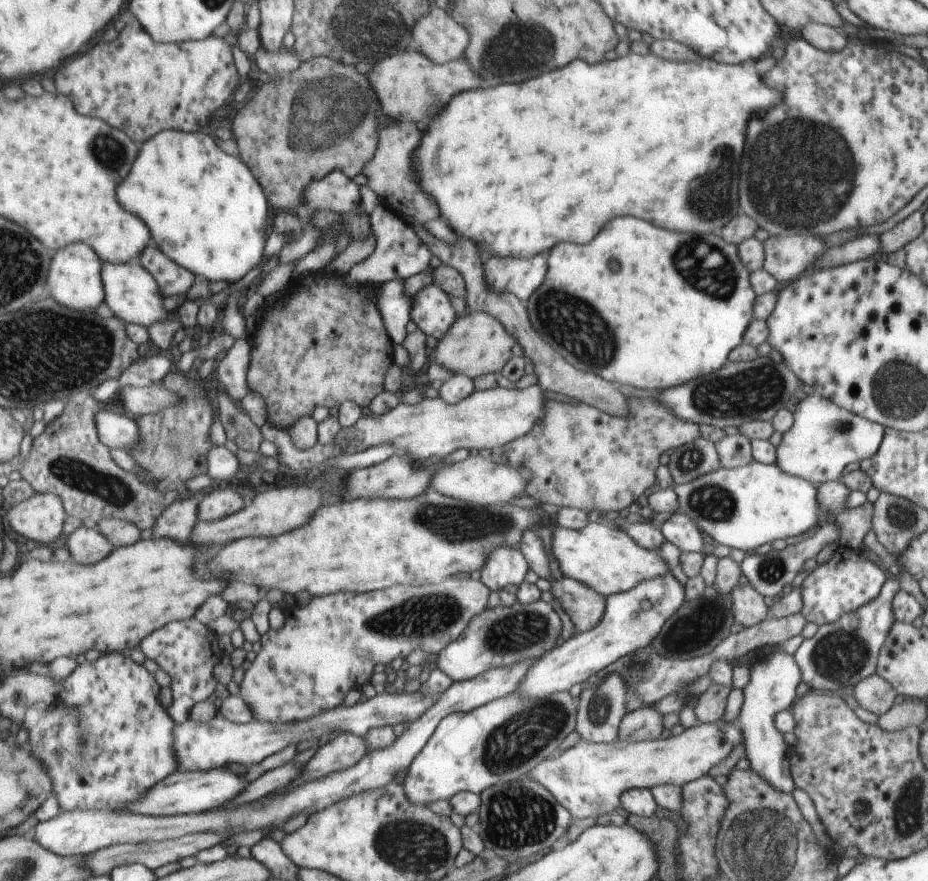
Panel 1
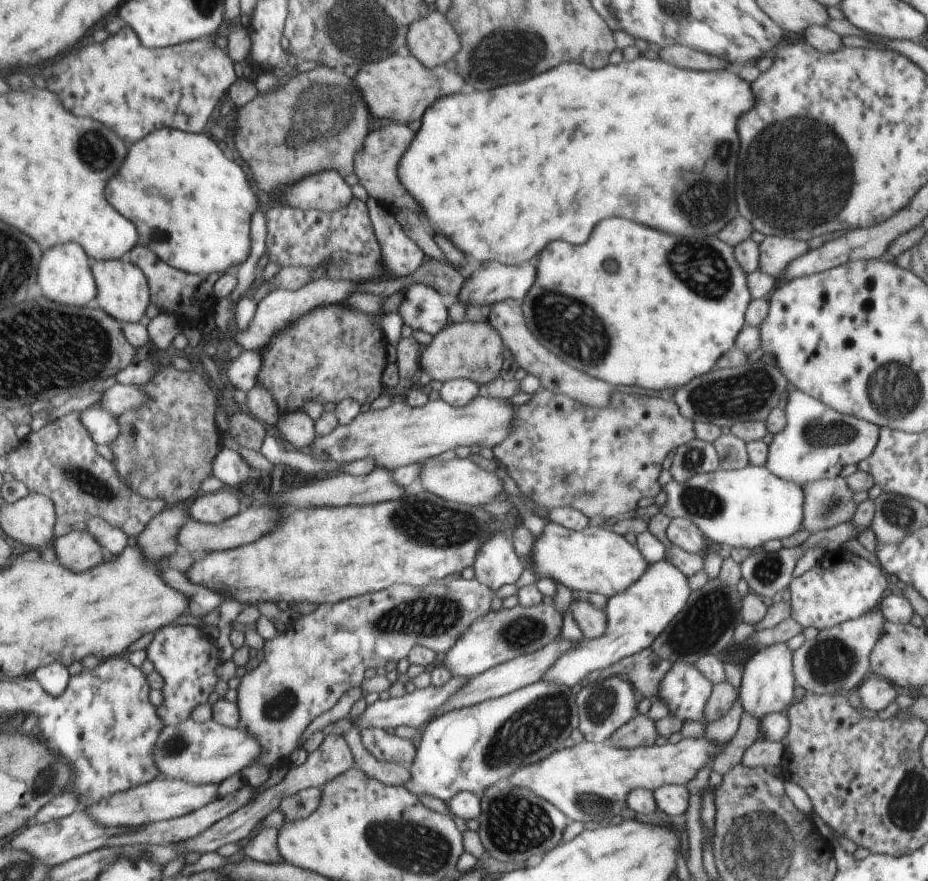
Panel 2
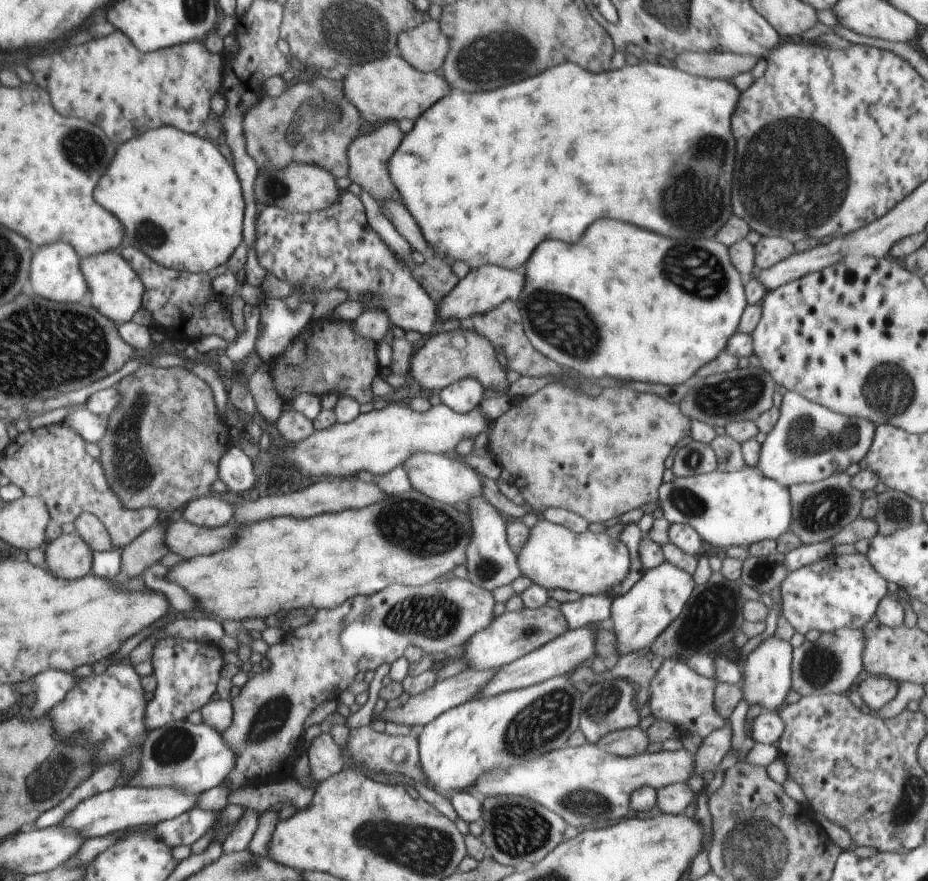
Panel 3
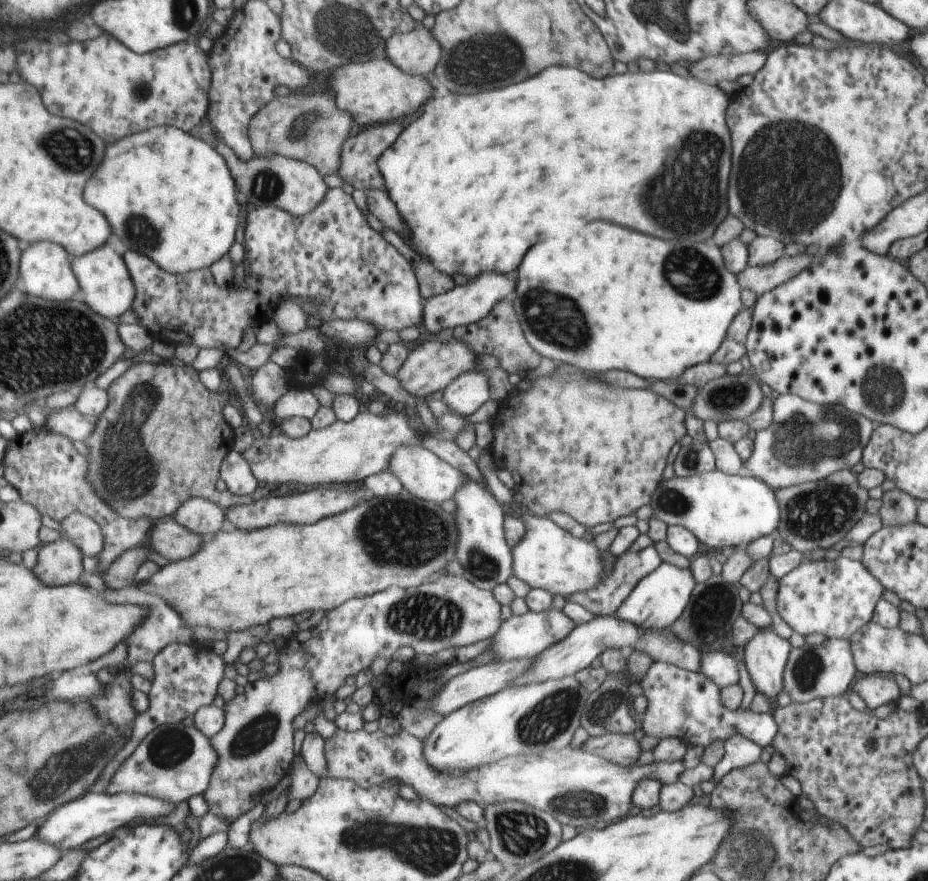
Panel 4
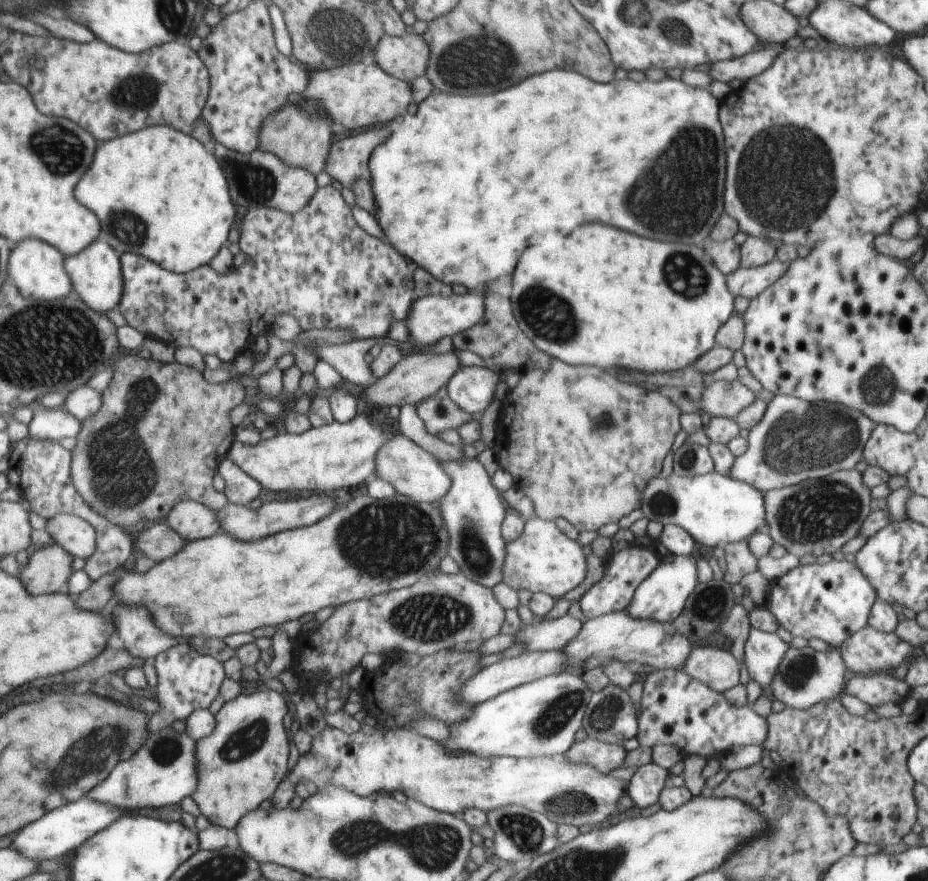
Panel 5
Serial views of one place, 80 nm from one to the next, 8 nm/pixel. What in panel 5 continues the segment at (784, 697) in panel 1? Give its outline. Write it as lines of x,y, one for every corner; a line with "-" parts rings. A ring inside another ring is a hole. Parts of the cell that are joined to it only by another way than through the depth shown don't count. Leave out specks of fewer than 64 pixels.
751,626
744,647
745,665
751,678
761,684
764,693
770,689
774,673
788,647
776,633

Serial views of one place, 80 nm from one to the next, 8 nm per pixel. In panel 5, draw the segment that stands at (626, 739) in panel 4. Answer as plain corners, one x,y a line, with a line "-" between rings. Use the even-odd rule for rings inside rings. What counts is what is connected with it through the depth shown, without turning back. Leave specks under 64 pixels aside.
587,737
582,741
574,741
565,754
570,762
590,765
598,772
608,775
624,762
627,752
622,745

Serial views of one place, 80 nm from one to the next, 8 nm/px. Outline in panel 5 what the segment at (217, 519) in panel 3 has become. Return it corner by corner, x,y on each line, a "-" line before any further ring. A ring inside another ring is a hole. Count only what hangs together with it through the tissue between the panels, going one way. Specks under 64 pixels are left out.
193,500
176,503
164,522
186,542
205,539
220,532
216,512

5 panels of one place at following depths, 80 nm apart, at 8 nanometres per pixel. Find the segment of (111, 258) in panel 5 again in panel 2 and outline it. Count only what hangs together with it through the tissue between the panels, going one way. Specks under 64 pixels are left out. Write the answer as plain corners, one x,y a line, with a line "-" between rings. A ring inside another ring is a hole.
128,257
110,260
91,260
92,272
97,286
97,296
94,298
100,310
107,312
113,319
123,323
146,322
144,312
151,302
147,278

